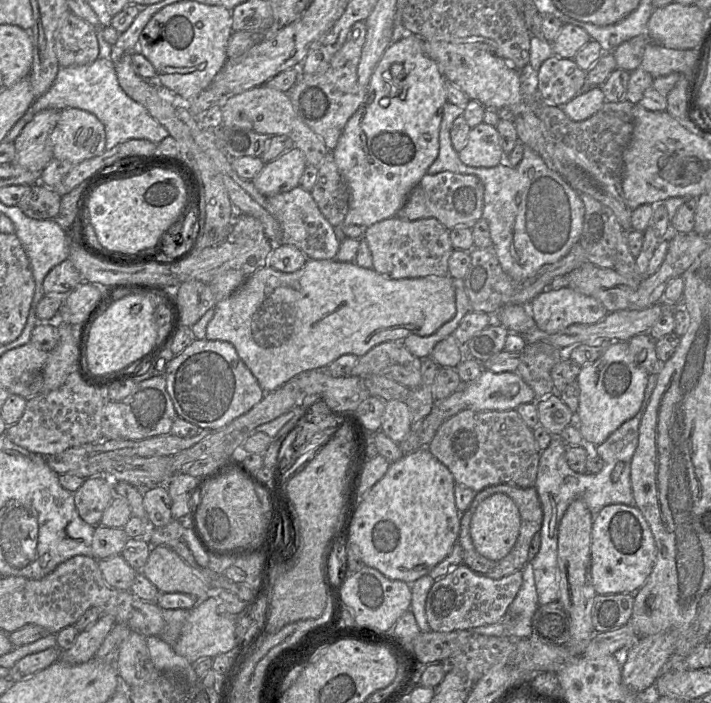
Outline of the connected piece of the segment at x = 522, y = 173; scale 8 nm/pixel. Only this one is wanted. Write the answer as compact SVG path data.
M447 102L439 129L439 153L428 168L430 175L443 171L477 176L484 185L482 217L487 220L492 245L503 271L521 283L534 276L545 264L559 261L579 241L585 208L579 193L557 172L547 166L542 157L524 146L523 157L515 167L471 167L460 160L453 148L450 131L454 120L463 116L465 107Z

